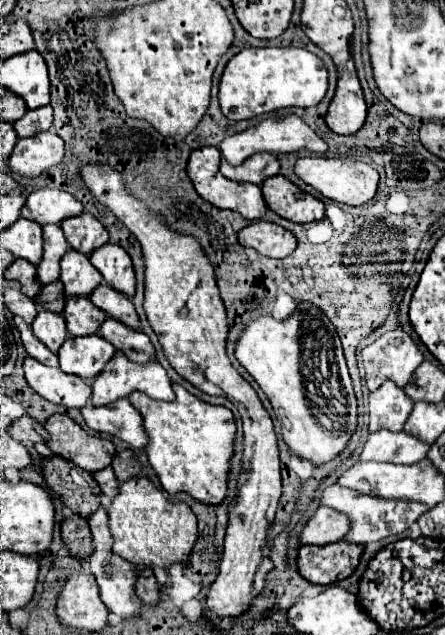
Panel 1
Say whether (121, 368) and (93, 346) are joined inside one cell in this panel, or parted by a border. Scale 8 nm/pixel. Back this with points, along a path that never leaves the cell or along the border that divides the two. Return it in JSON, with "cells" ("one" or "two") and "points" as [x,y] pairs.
{"cells":"two","points":[[91,382],[104,371],[106,363],[117,352]]}

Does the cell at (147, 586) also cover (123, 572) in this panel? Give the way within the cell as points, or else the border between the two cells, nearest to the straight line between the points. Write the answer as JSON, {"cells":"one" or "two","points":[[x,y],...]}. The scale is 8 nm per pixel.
{"cells":"two","points":[[137,566],[139,575],[136,581],[135,590],[137,598],[139,598],[141,602]]}

